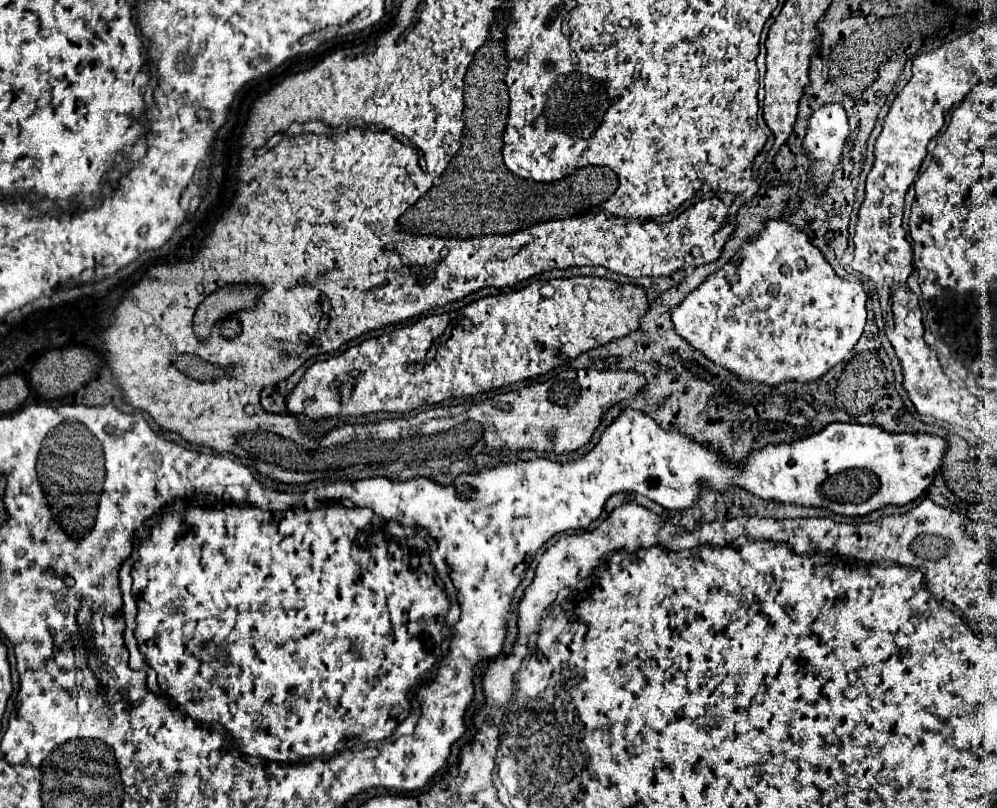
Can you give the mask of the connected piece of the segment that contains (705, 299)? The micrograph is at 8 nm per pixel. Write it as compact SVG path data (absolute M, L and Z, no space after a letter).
M768 220L766 228L752 240L746 242L742 246L742 250L732 258L730 264L726 264L722 270L710 274L694 292L690 292L680 306L676 306L672 310L672 322L676 332L688 340L688 344L696 350L700 350L706 358L710 358L712 362L728 368L730 372L734 372L740 380L750 380L750 382L764 382L770 386L778 386L784 380L798 380L798 382L812 382L816 378L820 378L822 374L826 374L832 366L836 366L838 362L842 362L852 348L856 346L858 338L864 332L864 324L866 324L866 290L864 284L860 282L850 282L850 280L842 280L836 276L836 272L832 270L832 266L824 260L824 256L820 254L820 250L808 240L808 236L804 232L800 232L796 226L784 222L784 220Z

